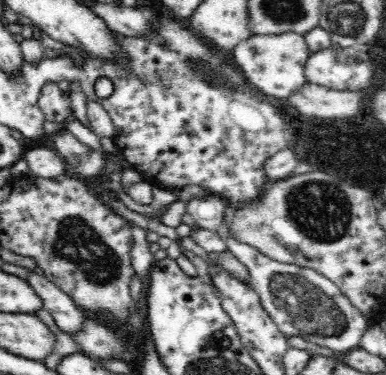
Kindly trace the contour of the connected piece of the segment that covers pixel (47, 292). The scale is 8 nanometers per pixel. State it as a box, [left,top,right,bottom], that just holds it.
[23,268,84,334]

